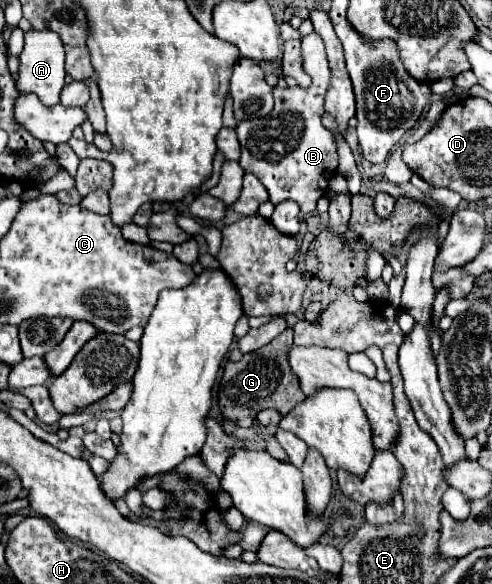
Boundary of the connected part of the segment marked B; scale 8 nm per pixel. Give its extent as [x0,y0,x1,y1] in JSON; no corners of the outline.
[236,33,338,213]

